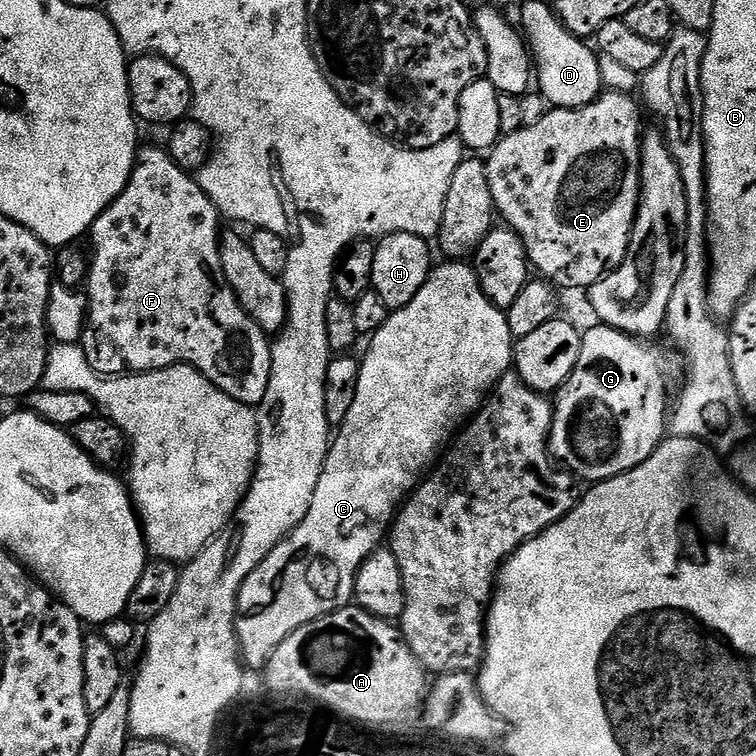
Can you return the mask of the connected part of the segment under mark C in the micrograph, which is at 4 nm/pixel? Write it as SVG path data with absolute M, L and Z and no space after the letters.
M444 262L441 268L440 265L433 267L422 290L418 290L418 294L414 294L414 298L410 298L406 306L395 309L389 315L386 326L382 326L382 330L372 335L367 344L368 353L360 360L358 394L354 394L354 406L350 406L350 414L346 414L346 418L338 426L337 432L340 433L337 436L335 433L331 441L328 457L322 466L322 474L318 478L318 486L314 489L314 502L310 502L310 510L306 518L281 544L274 546L274 550L270 550L270 554L266 554L263 562L256 567L254 574L250 574L246 582L242 582L242 590L238 594L236 640L240 644L243 663L249 669L263 669L274 654L274 650L278 650L278 646L282 646L282 642L286 642L286 638L290 638L294 630L334 610L347 608L353 603L354 582L364 559L385 543L398 509L415 492L416 485L425 479L426 473L437 463L441 453L453 443L454 437L465 427L466 421L479 412L481 404L488 399L497 382L510 371L514 364L514 337L510 334L505 309L496 308L494 302L486 298L486 294L480 288L480 279L476 276L476 269L468 262Z

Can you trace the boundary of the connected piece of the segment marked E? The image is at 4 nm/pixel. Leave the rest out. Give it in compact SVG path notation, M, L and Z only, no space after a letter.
M601 91L594 102L590 102L581 108L552 108L548 110L541 120L525 123L514 134L501 135L495 148L487 153L486 163L488 177L490 178L490 194L496 203L496 212L505 225L520 235L520 241L524 243L524 251L533 269L536 268L543 279L553 285L564 288L581 288L587 290L600 281L613 266L621 264L628 253L628 243L632 237L632 227L636 221L636 207L640 201L640 142L642 139L642 127L640 128L641 105L632 101L633 97L626 92Z

